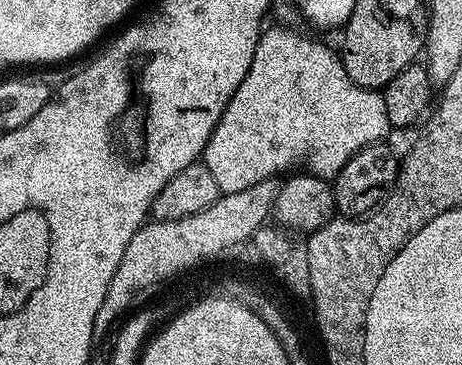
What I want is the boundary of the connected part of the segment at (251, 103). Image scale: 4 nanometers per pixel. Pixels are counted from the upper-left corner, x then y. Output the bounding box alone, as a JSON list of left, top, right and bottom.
[201,28,391,194]

